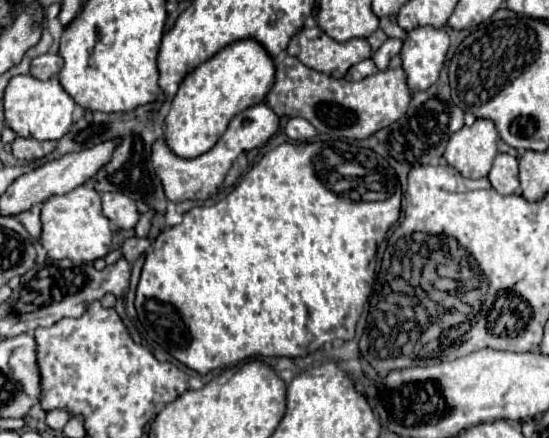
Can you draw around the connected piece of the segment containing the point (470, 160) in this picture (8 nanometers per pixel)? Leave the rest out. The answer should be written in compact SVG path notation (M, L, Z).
M476 120L472 126L450 136L444 158L464 178L484 178L492 168L496 156L498 132L492 120Z

